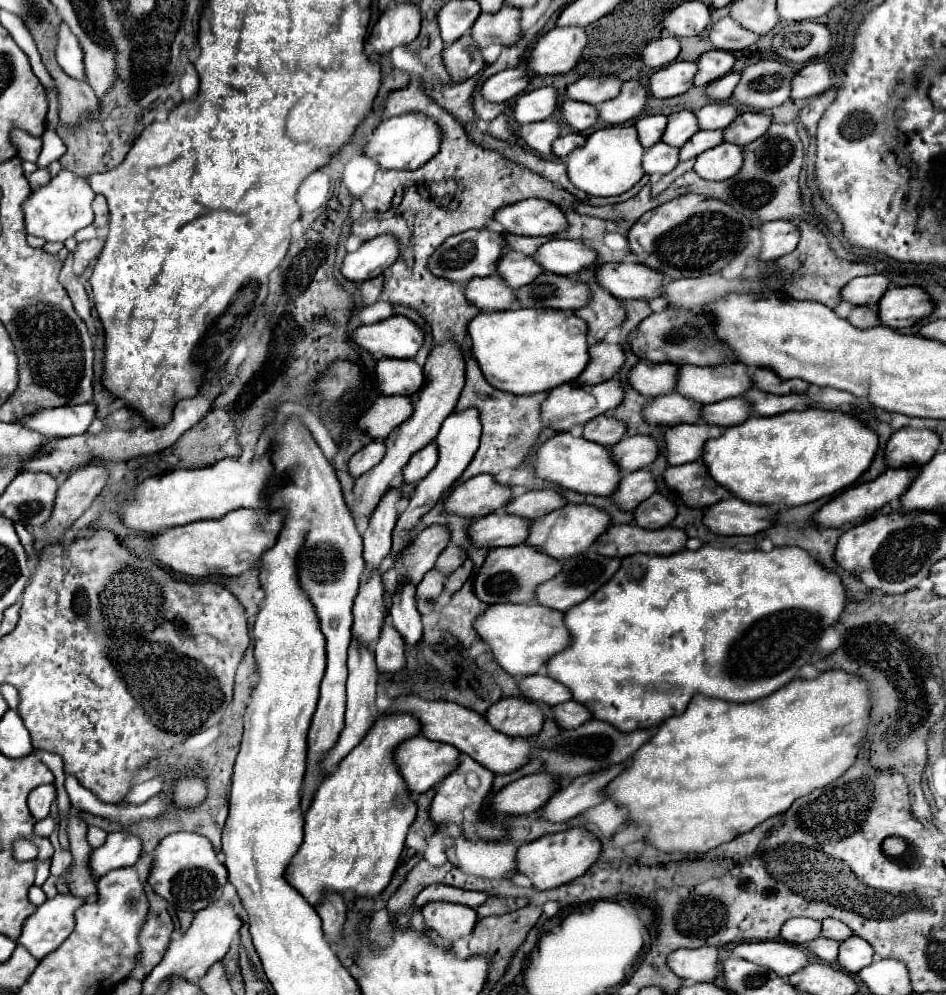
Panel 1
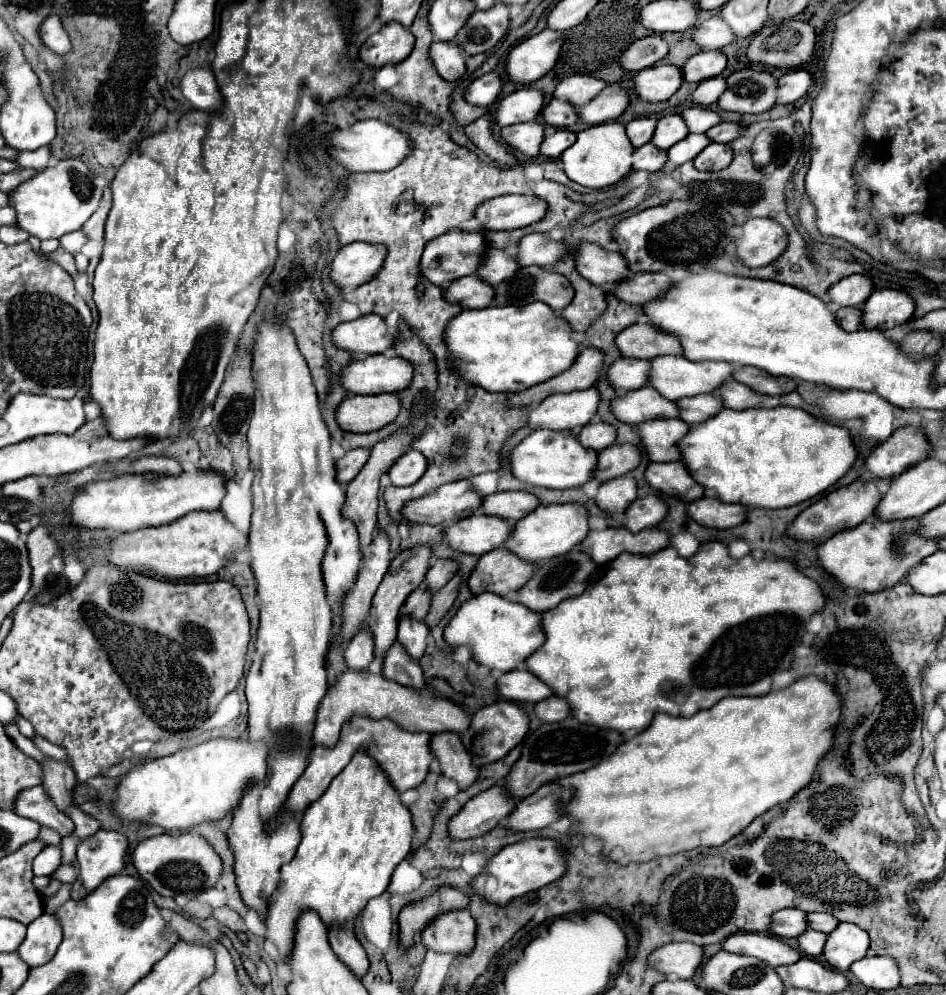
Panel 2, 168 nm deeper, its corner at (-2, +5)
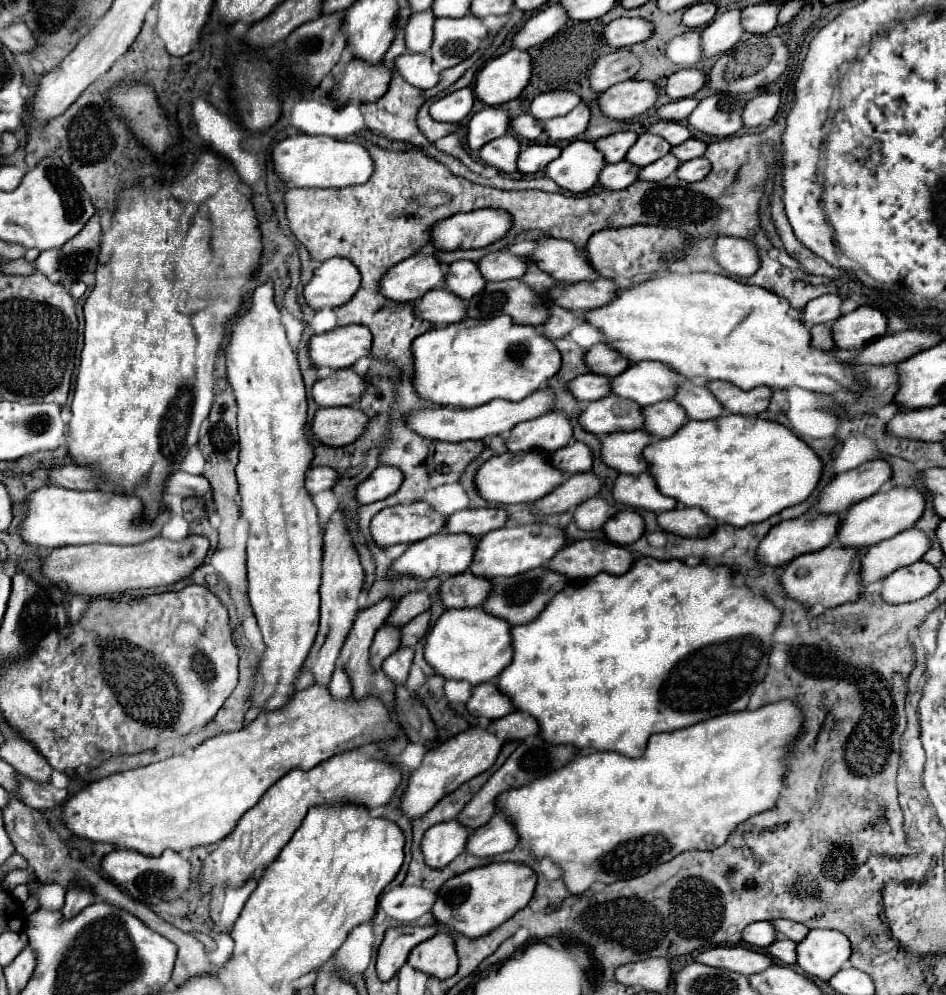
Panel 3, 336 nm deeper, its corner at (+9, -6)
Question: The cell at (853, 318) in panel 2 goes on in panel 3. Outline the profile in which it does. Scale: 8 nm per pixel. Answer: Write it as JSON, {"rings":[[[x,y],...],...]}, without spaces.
{"rings":[[[833,323],[811,327],[811,335],[813,335],[813,345],[815,347],[819,347],[819,349],[833,349],[835,347]]]}

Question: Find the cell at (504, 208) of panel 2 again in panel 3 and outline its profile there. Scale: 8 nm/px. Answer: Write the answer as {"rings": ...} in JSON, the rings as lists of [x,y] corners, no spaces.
{"rings":[[[479,209],[457,213],[433,227],[437,249],[479,249],[505,237],[511,229],[511,215],[499,209]]]}

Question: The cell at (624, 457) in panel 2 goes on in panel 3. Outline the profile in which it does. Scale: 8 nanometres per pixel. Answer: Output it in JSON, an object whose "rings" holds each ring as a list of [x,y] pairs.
{"rings":[[[593,471],[571,475],[555,491],[551,491],[551,495],[545,495],[543,499],[535,501],[533,511],[541,515],[549,515],[549,513],[563,513],[567,509],[575,509],[585,499],[599,495],[601,487],[603,487],[603,479]]]}

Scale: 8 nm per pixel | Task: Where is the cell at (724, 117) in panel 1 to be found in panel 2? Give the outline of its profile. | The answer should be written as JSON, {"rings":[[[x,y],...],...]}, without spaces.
{"rings":[[[692,106],[682,110],[682,118],[688,130],[694,134],[706,134],[714,124],[720,122],[720,116],[714,110],[706,110],[702,106]]]}

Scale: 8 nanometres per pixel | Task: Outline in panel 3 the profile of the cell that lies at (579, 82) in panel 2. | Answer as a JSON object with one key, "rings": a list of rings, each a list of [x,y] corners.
{"rings":[[[549,91],[533,99],[531,115],[543,123],[553,117],[567,115],[579,103],[581,103],[581,97],[573,91]]]}

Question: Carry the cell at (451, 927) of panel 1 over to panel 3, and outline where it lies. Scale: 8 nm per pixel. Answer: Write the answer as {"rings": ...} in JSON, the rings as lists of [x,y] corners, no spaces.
{"rings":[[[437,933],[435,937],[419,943],[411,953],[407,963],[427,975],[447,979],[457,973],[457,951],[455,941],[449,933]]]}

